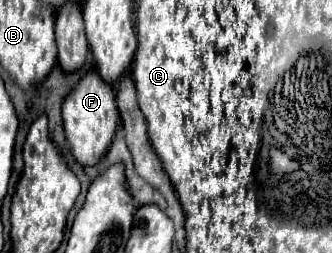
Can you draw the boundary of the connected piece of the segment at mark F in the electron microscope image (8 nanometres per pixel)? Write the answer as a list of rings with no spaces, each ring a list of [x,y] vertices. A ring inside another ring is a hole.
[[[87,71],[79,79],[79,83],[69,91],[69,95],[63,99],[61,111],[63,111],[63,127],[65,127],[67,143],[71,147],[73,157],[83,167],[95,165],[109,149],[109,143],[119,125],[119,111],[115,105],[113,87],[105,83],[97,71]]]

